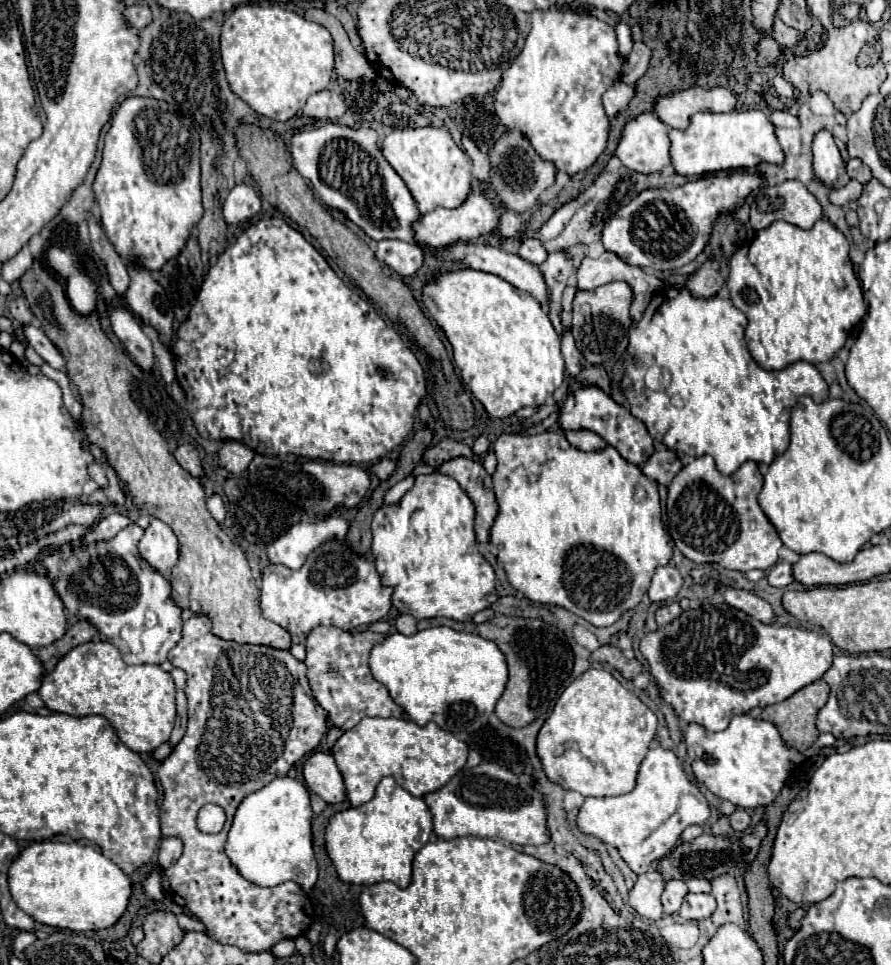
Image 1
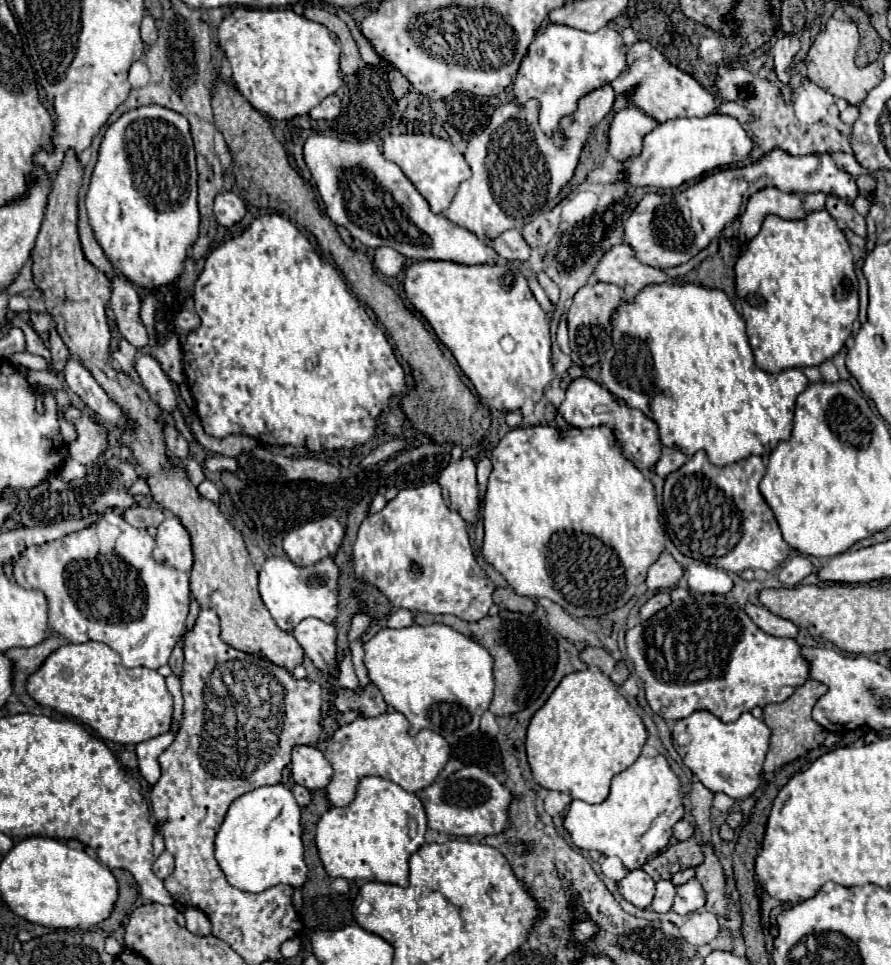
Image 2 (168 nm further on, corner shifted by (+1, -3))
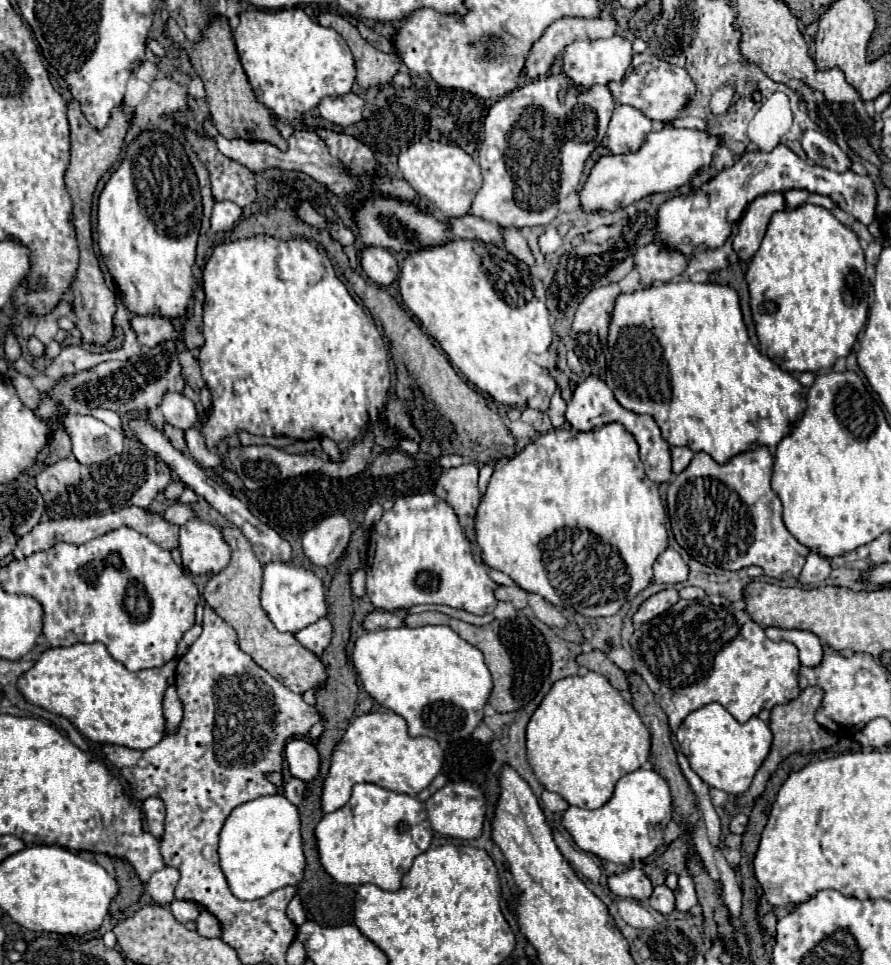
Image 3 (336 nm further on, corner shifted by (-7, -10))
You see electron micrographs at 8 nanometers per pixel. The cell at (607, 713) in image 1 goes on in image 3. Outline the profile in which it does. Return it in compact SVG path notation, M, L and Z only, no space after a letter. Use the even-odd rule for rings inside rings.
M586 672L584 676L568 676L558 680L546 694L542 704L536 708L534 716L526 728L526 754L530 768L538 782L560 794L568 804L578 808L600 808L614 792L616 782L628 772L638 770L650 756L650 732L634 706L622 698L622 694L596 672Z

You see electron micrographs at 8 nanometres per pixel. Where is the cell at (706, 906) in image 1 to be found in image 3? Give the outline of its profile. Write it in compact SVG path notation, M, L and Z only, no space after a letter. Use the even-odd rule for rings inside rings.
M684 870L680 874L680 884L678 884L678 890L674 892L676 894L676 908L684 914L690 912L692 906L698 904L698 896L696 896L696 884L692 880L692 874L688 870Z

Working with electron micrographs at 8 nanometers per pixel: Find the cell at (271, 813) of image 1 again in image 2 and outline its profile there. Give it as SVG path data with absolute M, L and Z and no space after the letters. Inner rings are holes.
M278 783L240 795L216 833L216 861L228 883L240 891L260 893L278 883L302 887L308 867L304 863L300 807L292 791Z

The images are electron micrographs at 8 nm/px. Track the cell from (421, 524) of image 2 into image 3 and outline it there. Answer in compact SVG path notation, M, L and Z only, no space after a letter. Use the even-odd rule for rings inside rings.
M416 494L406 496L394 502L390 510L384 512L378 526L374 526L370 534L368 546L368 562L366 562L366 594L376 608L382 610L400 610L410 608L414 604L446 604L450 608L466 610L476 616L490 614L498 600L494 598L494 584L486 574L486 564L472 554L472 544L466 538L456 512L452 512L450 504L444 504L440 496L432 494Z

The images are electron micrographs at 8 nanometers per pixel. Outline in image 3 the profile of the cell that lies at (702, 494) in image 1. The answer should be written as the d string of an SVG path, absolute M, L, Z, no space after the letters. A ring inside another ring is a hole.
M764 446L738 454L728 464L716 464L706 452L698 452L690 466L678 474L668 488L668 516L676 542L694 560L712 568L738 572L748 566L760 566L766 576L776 580L798 576L810 550L804 548L782 522L782 504L770 488L772 466L772 454Z

